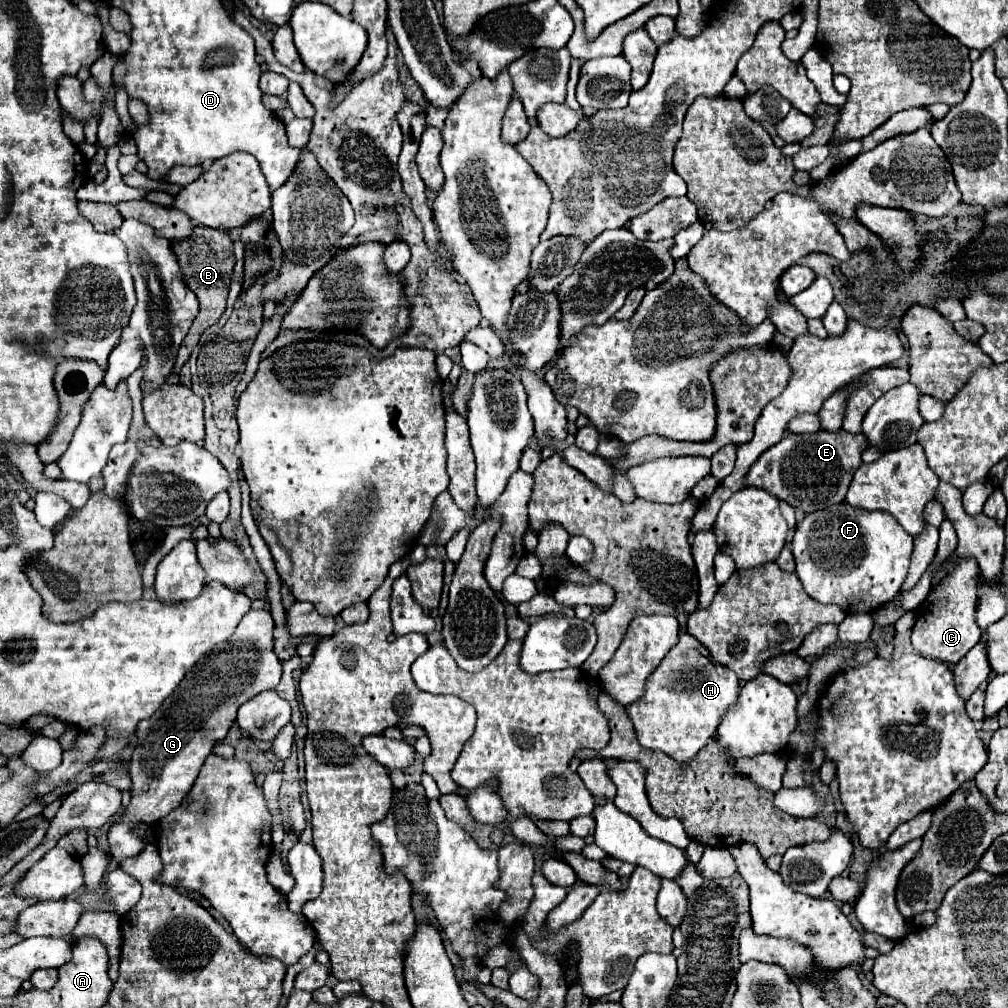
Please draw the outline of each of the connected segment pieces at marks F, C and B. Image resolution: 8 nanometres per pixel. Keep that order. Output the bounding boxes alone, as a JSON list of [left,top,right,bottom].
[[791,502,913,614],[913,558,983,664],[173,226,235,346]]

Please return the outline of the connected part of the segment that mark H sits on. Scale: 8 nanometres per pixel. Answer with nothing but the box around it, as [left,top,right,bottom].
[627,632,739,762]

